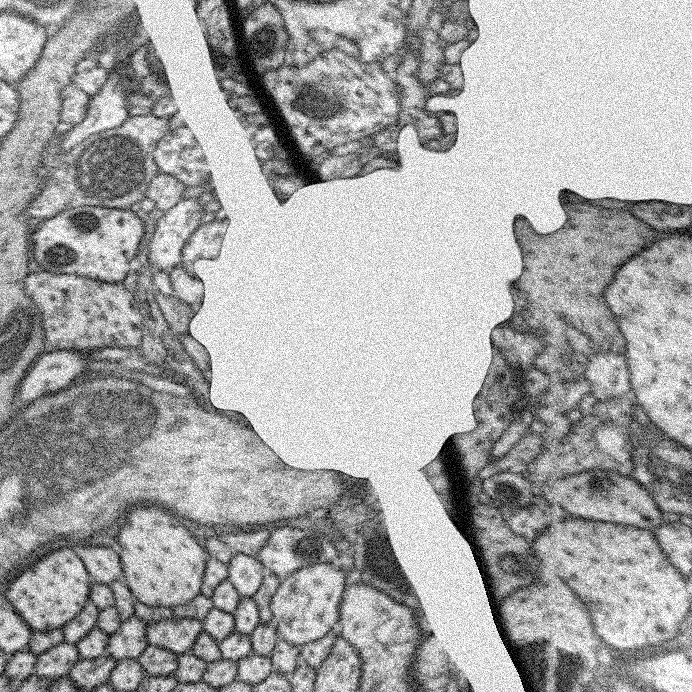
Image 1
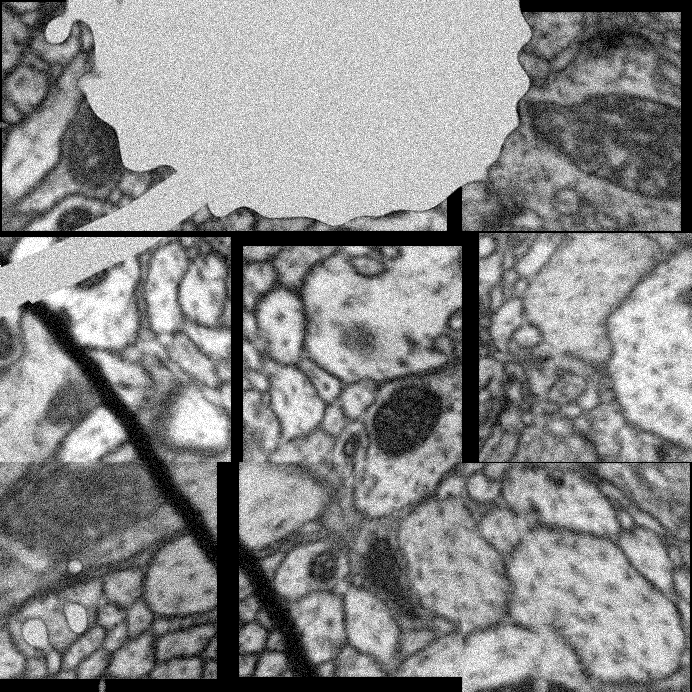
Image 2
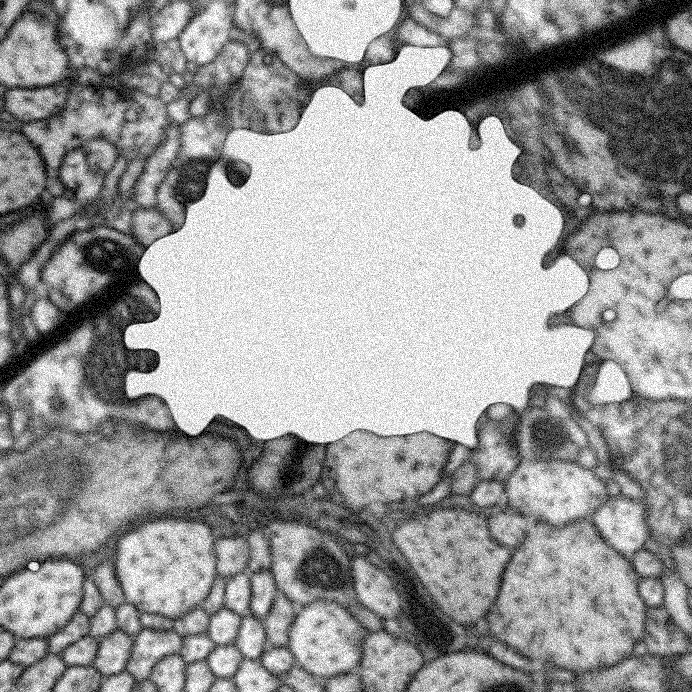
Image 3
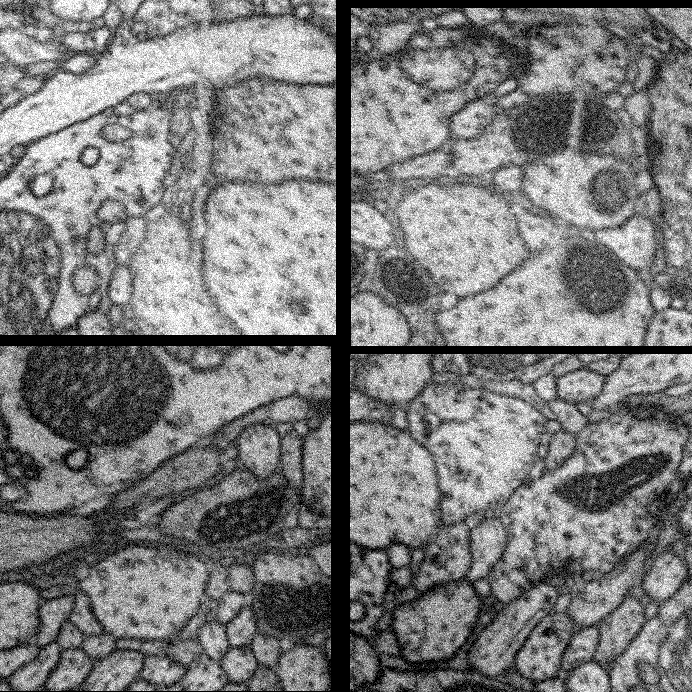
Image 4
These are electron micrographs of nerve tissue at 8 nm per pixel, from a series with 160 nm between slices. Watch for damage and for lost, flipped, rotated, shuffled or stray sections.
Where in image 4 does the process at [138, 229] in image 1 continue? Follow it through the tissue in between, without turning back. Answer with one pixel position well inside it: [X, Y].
[434, 627]

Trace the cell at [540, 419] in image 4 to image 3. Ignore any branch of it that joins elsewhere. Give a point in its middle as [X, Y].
[94, 113]

